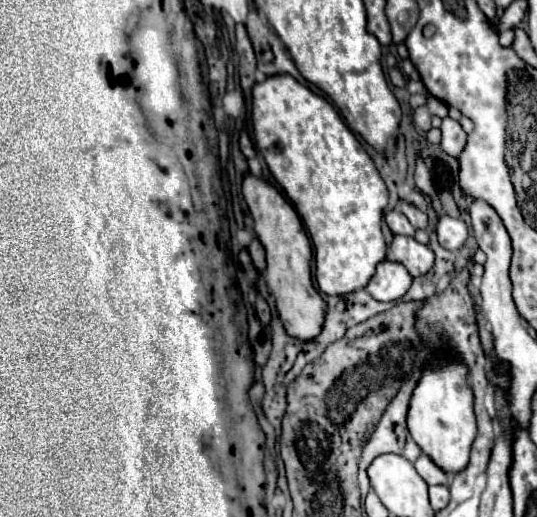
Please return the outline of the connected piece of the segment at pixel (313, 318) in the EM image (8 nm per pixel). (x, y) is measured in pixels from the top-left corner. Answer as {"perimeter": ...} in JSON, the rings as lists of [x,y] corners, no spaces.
{"perimeter":[[[251,172],[245,174],[241,192],[253,216],[255,234],[267,254],[265,276],[267,276],[269,292],[275,296],[279,318],[285,330],[289,332],[289,336],[295,336],[301,340],[313,340],[323,326],[323,298],[313,288],[313,282],[311,282],[311,266],[309,266],[311,242],[307,238],[303,222],[299,220],[299,214],[295,212],[295,208],[285,200],[285,196],[275,186],[271,186],[263,178],[253,176]]]}

